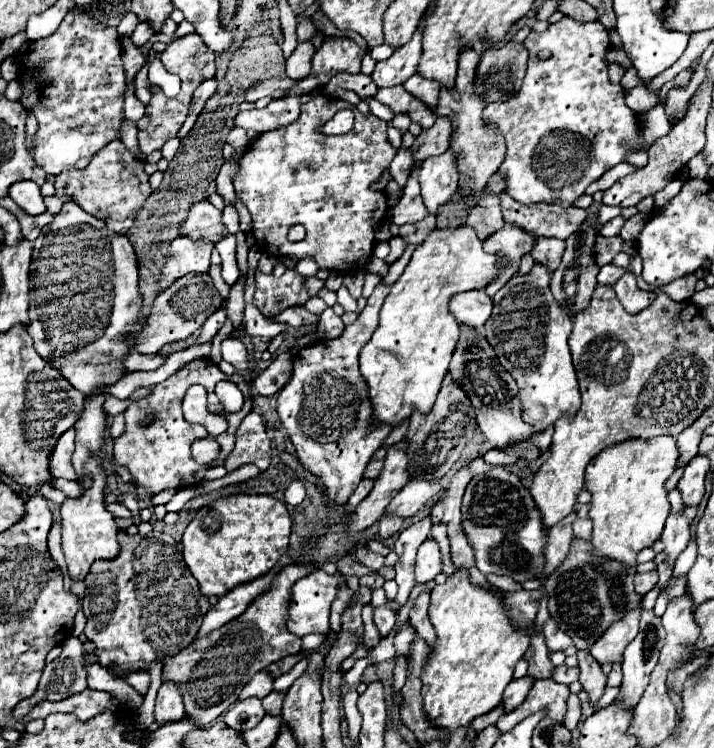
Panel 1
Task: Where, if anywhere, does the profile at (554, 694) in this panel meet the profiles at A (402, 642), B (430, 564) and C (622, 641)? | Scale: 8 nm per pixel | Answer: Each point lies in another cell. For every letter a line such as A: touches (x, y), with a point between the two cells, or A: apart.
A: apart
B: apart
C: apart

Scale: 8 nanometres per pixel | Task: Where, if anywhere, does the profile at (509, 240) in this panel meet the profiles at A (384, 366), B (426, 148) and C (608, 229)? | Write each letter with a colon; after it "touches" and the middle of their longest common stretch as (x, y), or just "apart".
A: touches (498, 254)
B: apart
C: apart

